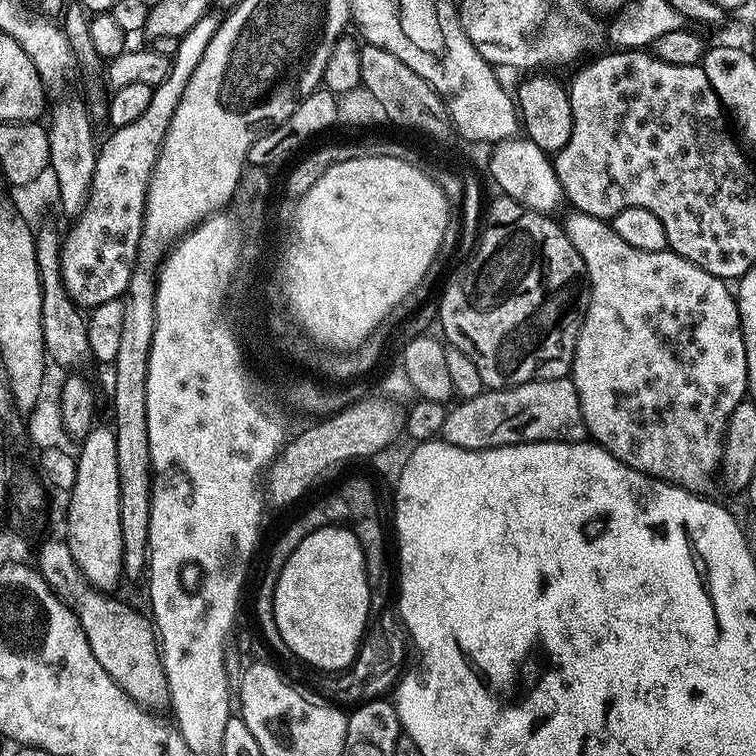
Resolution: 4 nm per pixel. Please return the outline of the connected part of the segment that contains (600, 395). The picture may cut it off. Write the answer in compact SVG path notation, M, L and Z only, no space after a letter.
M569 211L566 231L574 250L582 254L582 262L586 262L588 271L588 309L580 327L580 337L576 343L576 353L572 359L570 379L578 390L578 402L582 406L582 418L588 427L588 436L604 448L614 458L618 458L626 466L638 470L642 474L652 476L656 480L664 480L668 484L676 484L688 492L707 493L712 484L712 476L717 475L718 468L712 465L712 448L706 438L706 416L712 410L710 396L710 338L744 338L740 325L740 312L737 297L733 289L727 288L725 281L719 276L702 270L697 264L692 264L686 258L671 250L647 252L635 249L624 242L615 232L613 225L607 219L591 216L585 212Z

